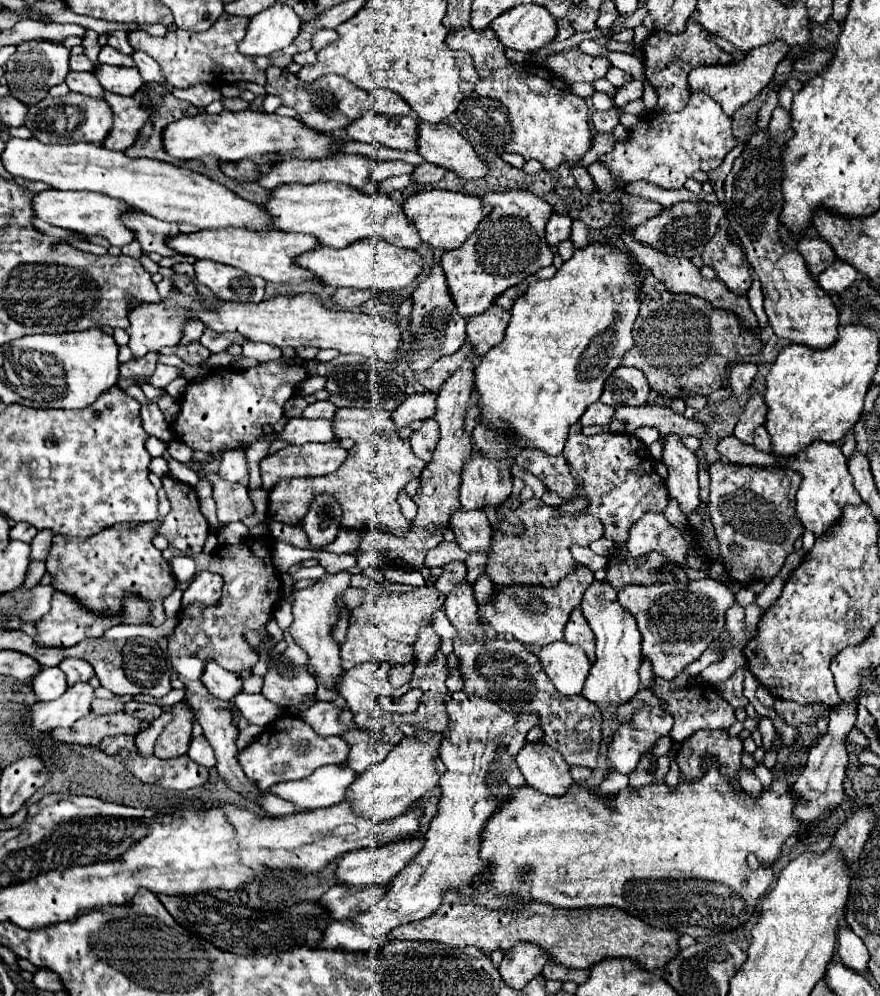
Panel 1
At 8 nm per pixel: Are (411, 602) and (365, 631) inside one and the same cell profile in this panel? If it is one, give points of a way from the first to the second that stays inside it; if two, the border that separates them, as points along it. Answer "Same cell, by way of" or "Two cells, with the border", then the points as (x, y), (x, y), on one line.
Two cells, with the border (362, 605), (366, 607), (372, 623), (380, 630), (380, 633), (383, 633), (391, 640), (409, 644), (409, 646), (413, 647)

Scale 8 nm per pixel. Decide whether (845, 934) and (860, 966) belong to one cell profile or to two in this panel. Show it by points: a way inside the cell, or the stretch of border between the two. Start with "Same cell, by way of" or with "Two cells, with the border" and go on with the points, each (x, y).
Same cell, by way of (852, 950)

